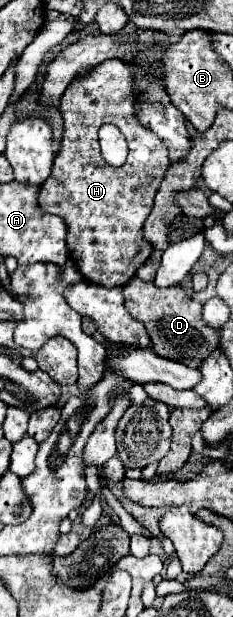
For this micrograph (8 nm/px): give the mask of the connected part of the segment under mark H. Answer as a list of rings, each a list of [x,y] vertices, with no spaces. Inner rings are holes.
[[[111,59],[101,67],[93,69],[89,75],[73,81],[65,95],[61,97],[61,115],[65,121],[65,133],[61,151],[55,157],[51,175],[41,185],[39,205],[45,213],[57,215],[67,225],[67,249],[69,257],[85,277],[85,281],[101,285],[101,287],[123,287],[137,269],[151,257],[153,245],[143,237],[143,225],[153,209],[153,199],[159,189],[159,183],[165,177],[165,169],[169,169],[169,149],[165,149],[163,141],[149,129],[141,125],[135,117],[135,105],[141,87],[131,79],[131,71],[125,63]],[[103,123],[115,123],[127,139],[129,155],[121,167],[111,167],[99,151],[98,131]]]

